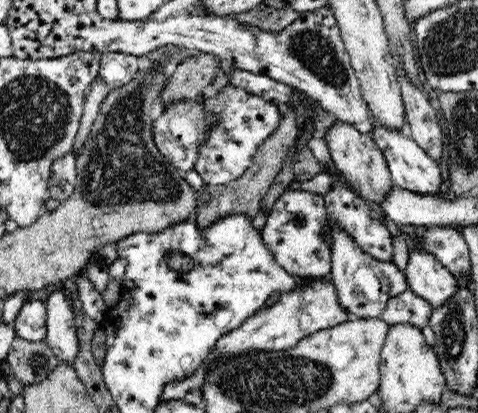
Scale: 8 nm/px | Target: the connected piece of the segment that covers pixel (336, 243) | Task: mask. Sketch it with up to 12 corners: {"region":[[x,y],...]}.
{"region":[[332,226],[329,278],[346,313],[381,317],[410,289],[378,261]]}

